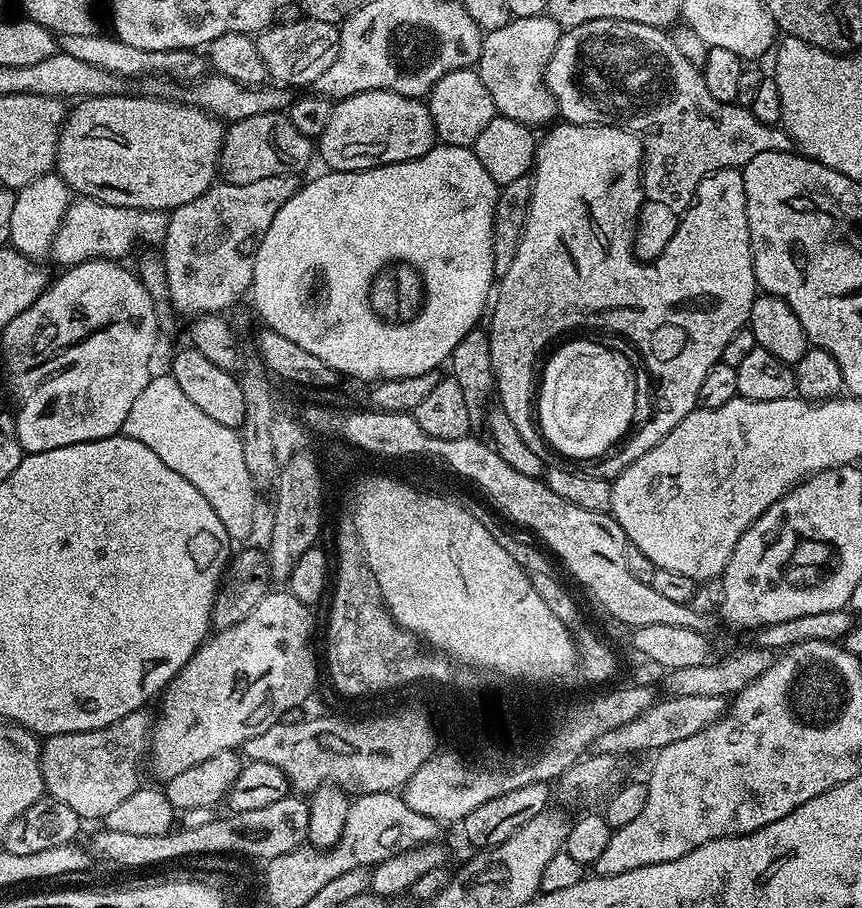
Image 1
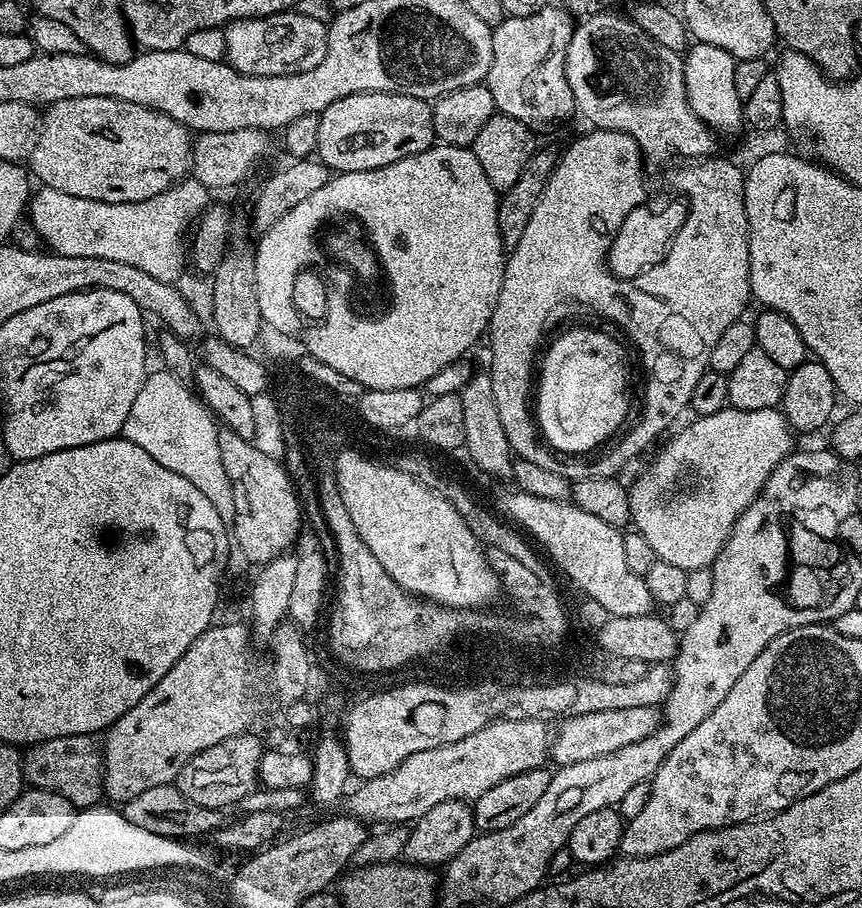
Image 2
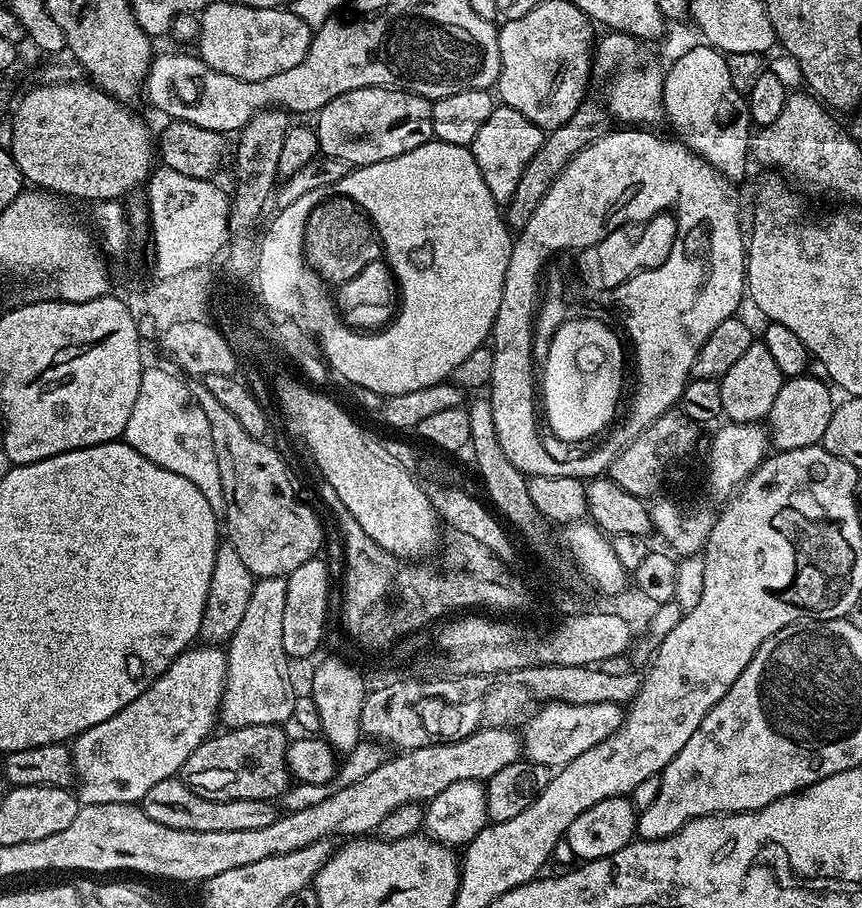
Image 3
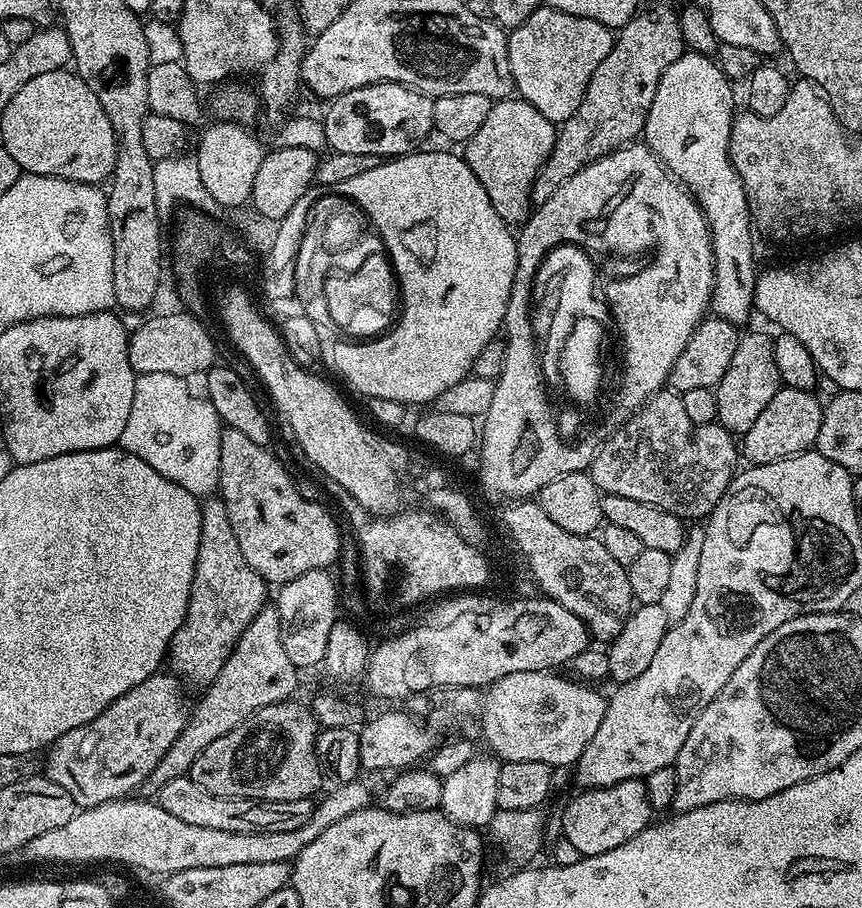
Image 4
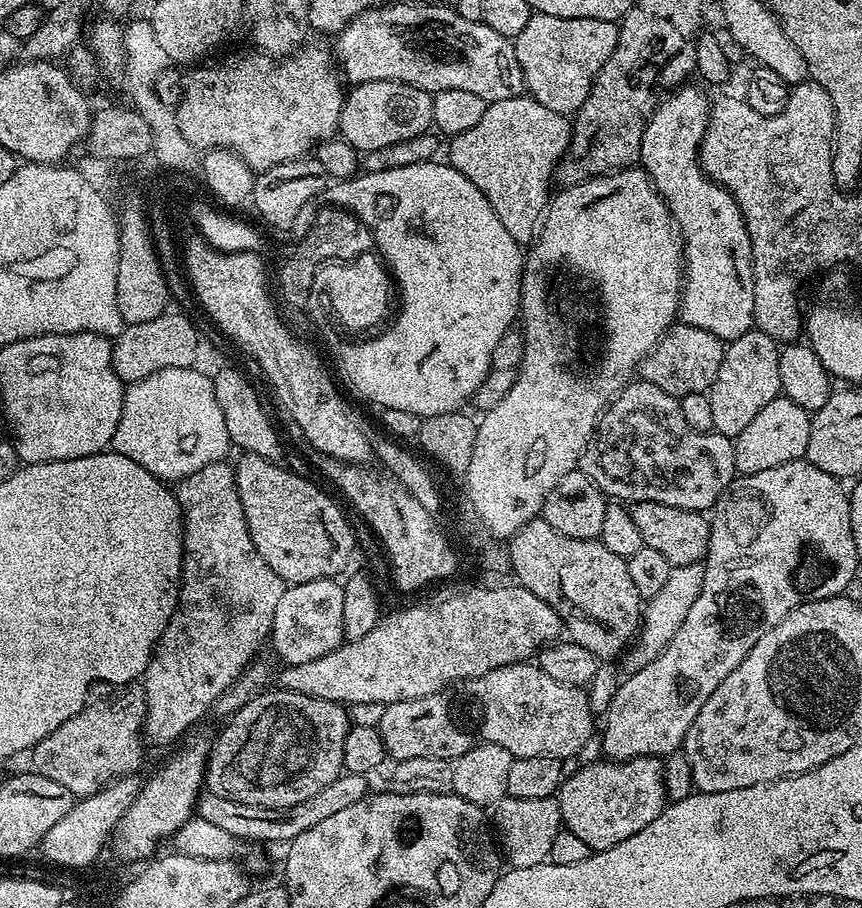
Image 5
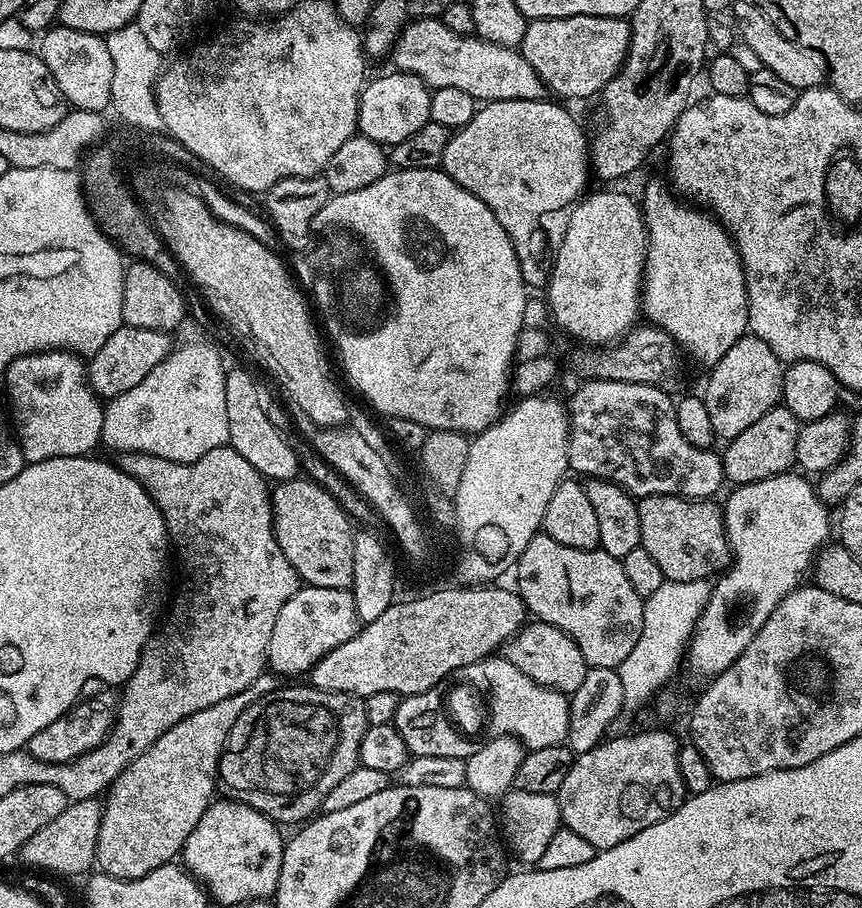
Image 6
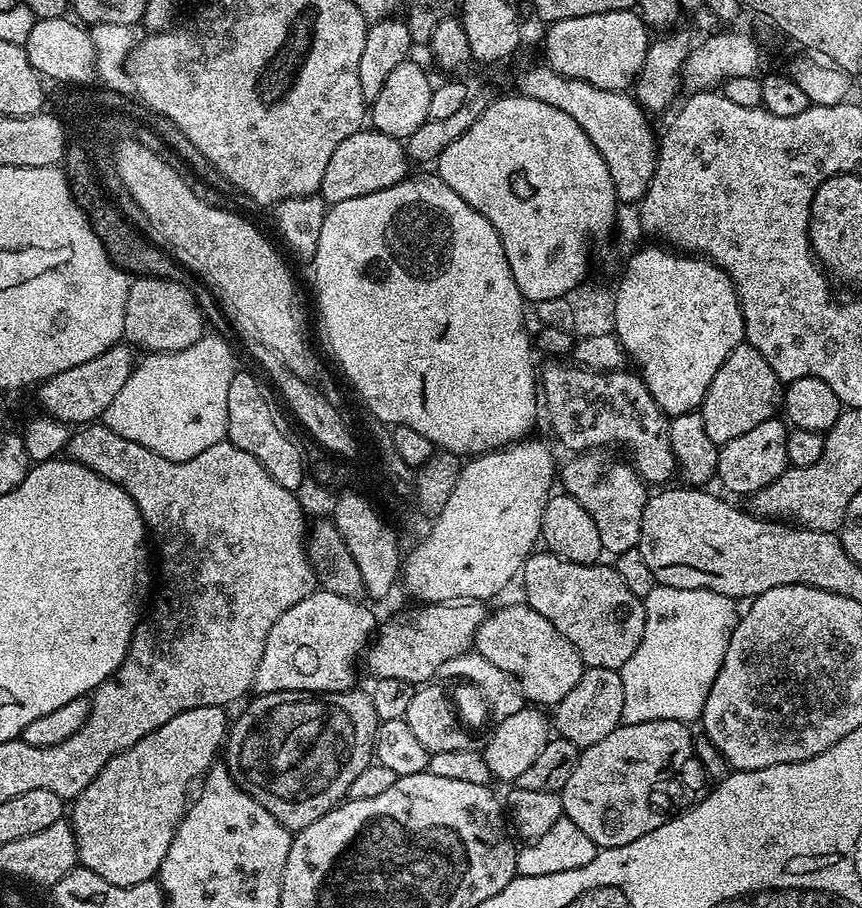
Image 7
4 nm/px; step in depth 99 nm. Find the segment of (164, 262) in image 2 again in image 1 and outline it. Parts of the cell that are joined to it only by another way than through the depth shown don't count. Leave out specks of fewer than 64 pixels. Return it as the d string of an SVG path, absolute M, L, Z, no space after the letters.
M80 198L69 205L50 253L59 267L71 267L88 259L123 259L138 240L161 243L168 225L167 215L158 211L138 211Z

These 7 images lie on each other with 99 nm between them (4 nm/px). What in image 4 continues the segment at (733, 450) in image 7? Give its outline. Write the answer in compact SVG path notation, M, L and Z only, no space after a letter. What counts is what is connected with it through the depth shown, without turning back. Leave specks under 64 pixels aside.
M781 386L778 394L770 398L766 410L758 414L754 426L742 433L743 459L745 456L749 465L769 464L809 451L815 445L818 430L822 430L824 417L824 404L816 395L815 391L807 392Z

